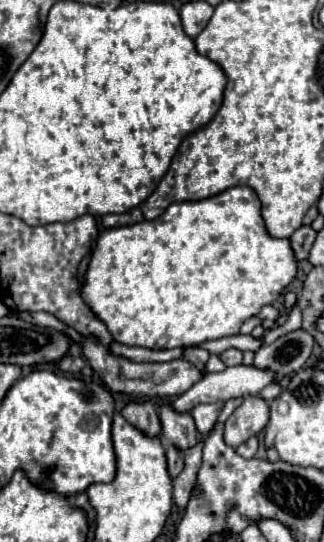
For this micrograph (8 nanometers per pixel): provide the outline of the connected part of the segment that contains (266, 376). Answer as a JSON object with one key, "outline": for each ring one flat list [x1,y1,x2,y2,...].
{"outline":[[239,364,233,368,225,368,217,374,205,374,203,380,199,380,173,402,173,408,177,412,189,412,201,402,227,402,229,398,259,394,265,386,273,382,273,372]]}

